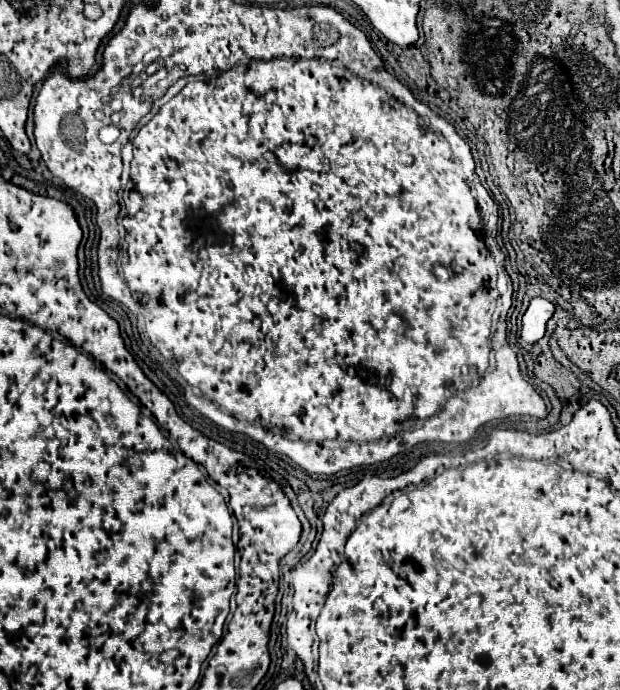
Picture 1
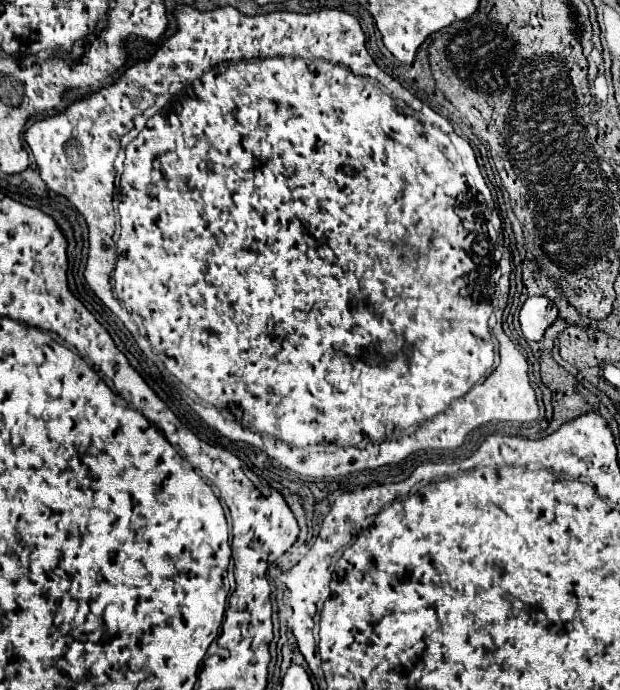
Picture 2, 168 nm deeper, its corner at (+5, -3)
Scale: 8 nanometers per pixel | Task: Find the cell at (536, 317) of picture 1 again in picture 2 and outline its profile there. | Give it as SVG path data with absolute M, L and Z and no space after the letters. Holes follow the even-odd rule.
M529 297L521 307L521 329L529 341L543 339L543 333L559 317L557 305L549 297Z

